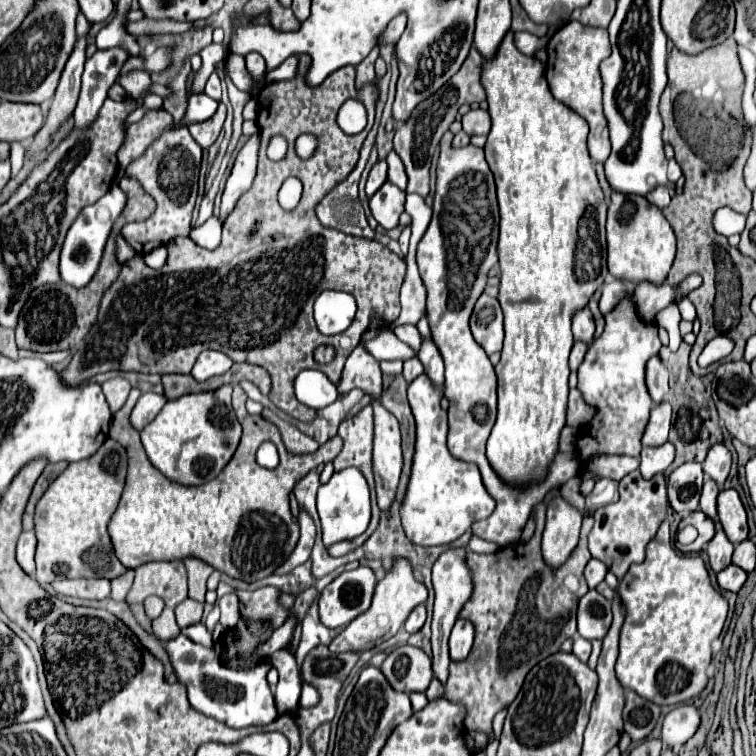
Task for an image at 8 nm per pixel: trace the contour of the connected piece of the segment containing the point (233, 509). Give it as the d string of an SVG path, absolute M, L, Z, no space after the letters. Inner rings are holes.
M234 384L232 406L244 428L236 454L216 480L206 482L204 486L180 486L150 464L140 434L128 424L128 416L138 396L140 390L132 388L126 404L114 414L110 424L110 438L124 444L128 452L126 488L116 514L108 524L118 560L134 570L144 562L184 560L192 556L210 564L214 570L244 582L256 582L274 574L276 568L288 560L300 538L298 520L290 512L290 492L310 470L332 462L334 456L340 454L342 438L338 434L332 436L312 454L288 454L278 428L260 416L250 416L246 412L248 396L240 384ZM262 442L272 442L278 448L278 468L268 470L256 462L256 450Z

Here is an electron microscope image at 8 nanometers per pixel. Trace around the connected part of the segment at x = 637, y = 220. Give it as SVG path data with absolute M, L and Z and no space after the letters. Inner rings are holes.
M612 192L608 206L608 270L612 276L628 282L650 280L660 284L666 280L676 254L676 236L664 218L662 210L650 204L644 196Z

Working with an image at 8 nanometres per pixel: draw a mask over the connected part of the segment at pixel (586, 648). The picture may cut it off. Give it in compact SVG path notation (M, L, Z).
M576 636L576 638L574 638L574 648L572 648L572 654L576 654L582 662L588 662L590 652L592 652L592 644L590 644L588 640L584 640L582 636Z

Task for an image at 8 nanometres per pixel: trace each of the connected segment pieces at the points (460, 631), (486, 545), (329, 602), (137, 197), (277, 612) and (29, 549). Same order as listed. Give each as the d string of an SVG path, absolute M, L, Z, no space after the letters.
M458 618L450 634L450 658L464 660L472 648L472 642L474 642L474 624L470 620Z
M472 535L468 547L470 551L479 554L489 554L496 552L496 550L501 548L499 545L494 544L493 542L484 541L476 535Z
M368 566L342 572L320 594L320 620L328 628L348 626L358 614L362 614L374 594L376 576Z
M124 174L118 186L128 194L128 208L124 210L124 216L120 216L120 220L116 222L114 234L120 234L122 226L128 222L140 222L150 218L156 210L156 200L152 200L152 196L142 188L142 184L138 184L138 180L132 180Z
M264 586L254 592L248 590L236 590L240 598L240 614L250 620L272 620L276 628L280 622L286 620L288 614L284 614L284 608L278 604L280 590L274 586Z
M34 530L22 532L18 540L18 550L16 550L16 560L28 572L30 576L36 574L36 564L34 564L34 554L36 554L36 534Z

